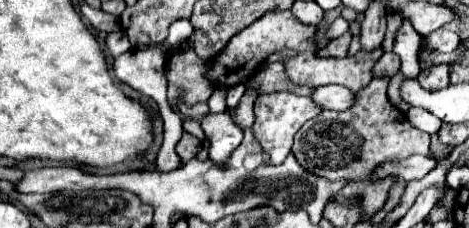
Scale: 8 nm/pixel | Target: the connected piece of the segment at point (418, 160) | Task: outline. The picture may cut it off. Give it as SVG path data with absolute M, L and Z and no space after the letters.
M413 155L413 157L397 163L397 165L389 165L389 163L381 165L373 173L373 177L385 177L385 175L393 175L395 173L403 181L413 181L413 179L425 177L435 165L437 165L437 161L433 157L429 157L429 155Z

